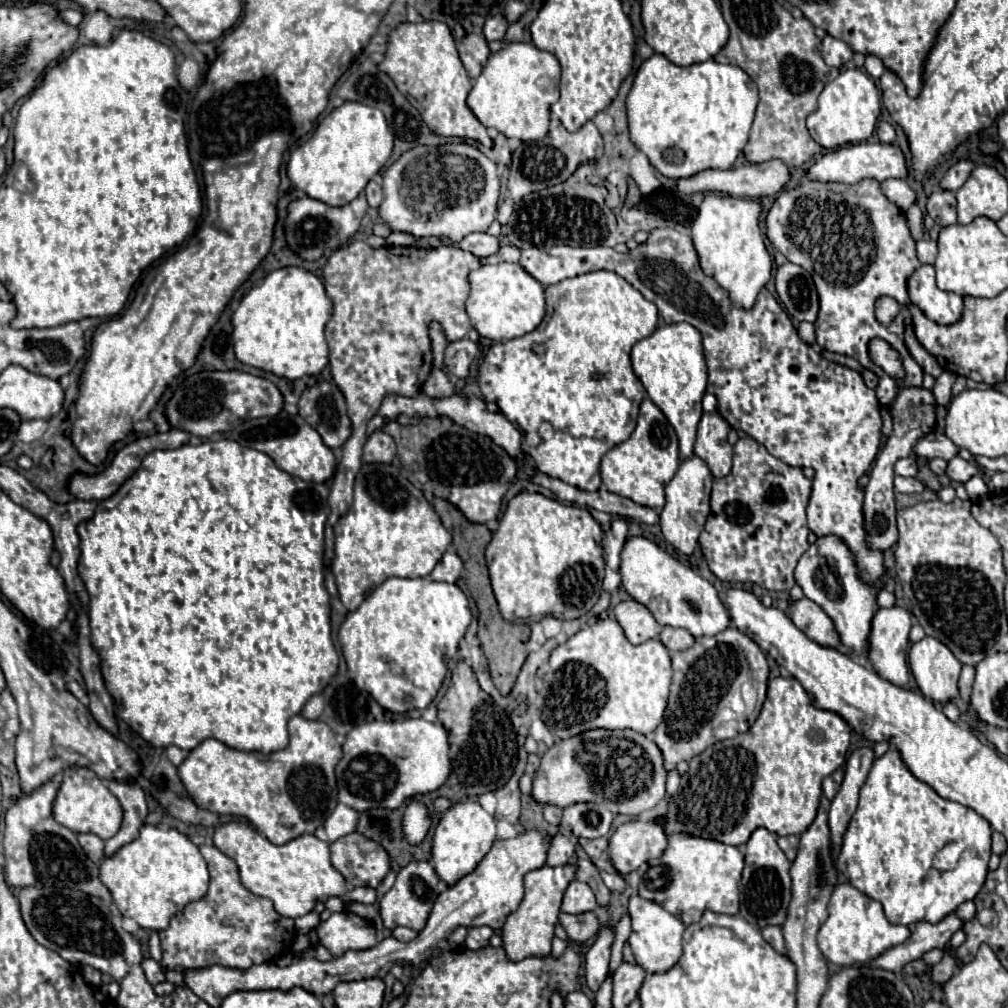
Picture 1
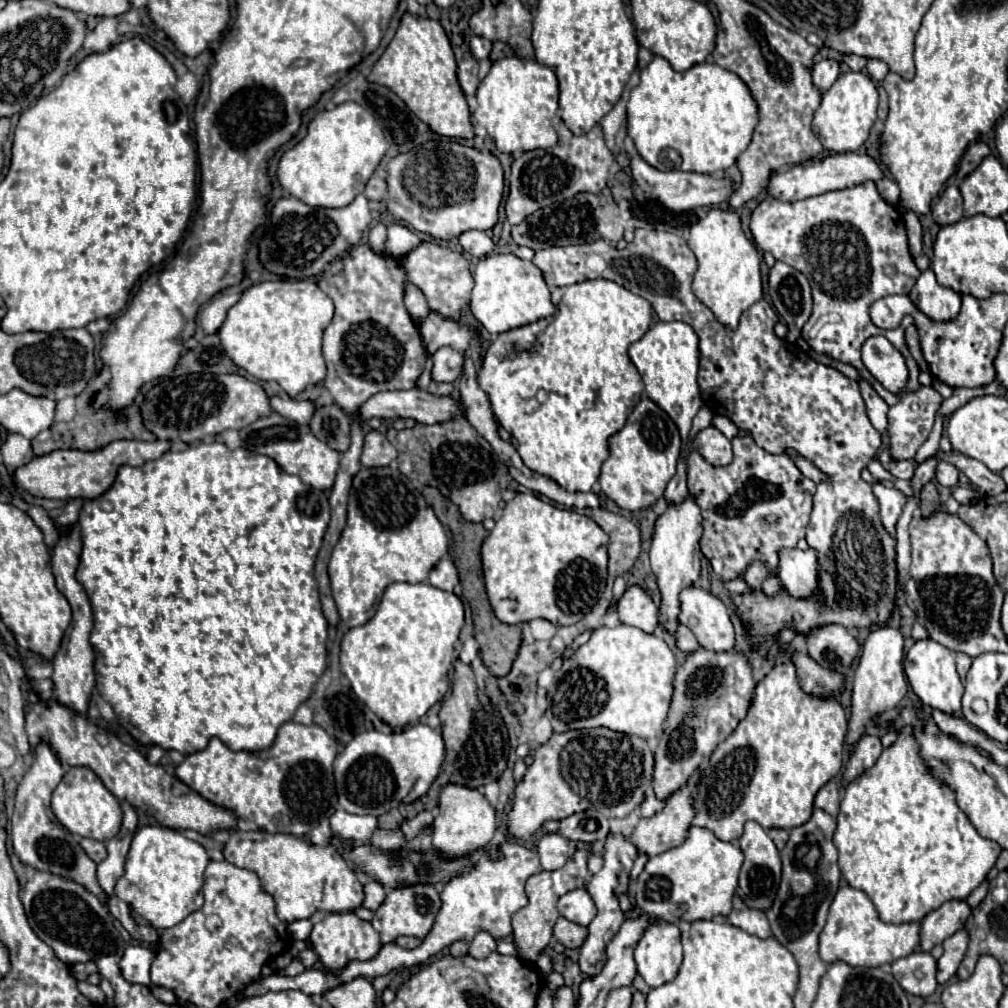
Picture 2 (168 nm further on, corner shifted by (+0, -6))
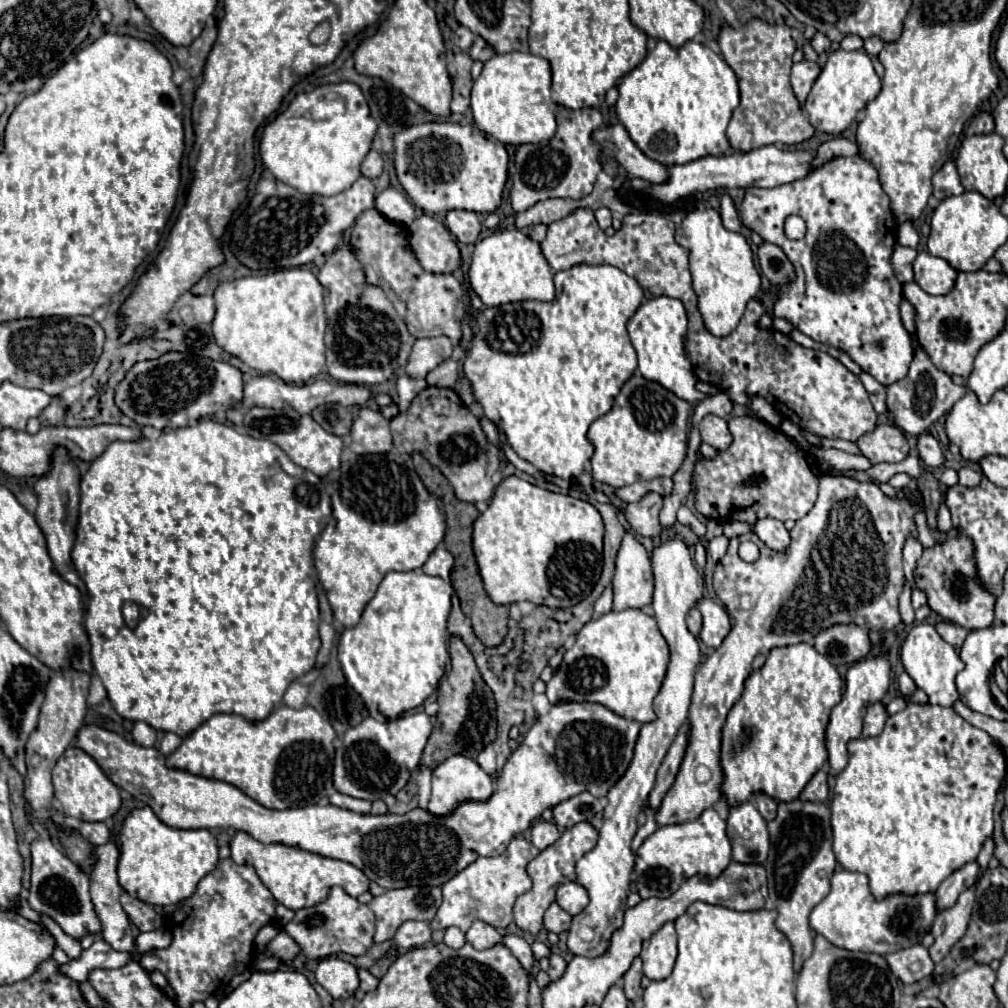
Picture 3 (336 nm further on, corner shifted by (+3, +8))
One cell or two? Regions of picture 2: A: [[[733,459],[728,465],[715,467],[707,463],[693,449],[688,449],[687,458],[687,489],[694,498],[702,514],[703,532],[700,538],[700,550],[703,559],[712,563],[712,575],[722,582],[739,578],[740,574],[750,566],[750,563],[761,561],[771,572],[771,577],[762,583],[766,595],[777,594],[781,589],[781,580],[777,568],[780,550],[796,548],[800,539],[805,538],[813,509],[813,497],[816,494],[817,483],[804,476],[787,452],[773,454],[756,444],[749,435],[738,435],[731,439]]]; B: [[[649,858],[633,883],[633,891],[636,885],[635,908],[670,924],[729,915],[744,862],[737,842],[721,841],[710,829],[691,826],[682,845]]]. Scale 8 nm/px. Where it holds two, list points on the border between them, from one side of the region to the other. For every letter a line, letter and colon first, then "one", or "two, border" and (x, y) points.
A: one
B: one

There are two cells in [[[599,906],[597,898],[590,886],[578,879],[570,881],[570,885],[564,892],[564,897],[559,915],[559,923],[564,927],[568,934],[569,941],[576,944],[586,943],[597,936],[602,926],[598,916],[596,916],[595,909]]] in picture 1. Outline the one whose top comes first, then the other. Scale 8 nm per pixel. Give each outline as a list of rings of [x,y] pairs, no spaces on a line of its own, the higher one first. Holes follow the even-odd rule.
[[[576,878],[570,881],[570,885],[564,892],[561,912],[579,915],[587,911],[595,911],[597,906],[599,906],[597,898],[590,886]]]
[[[595,911],[579,915],[560,912],[559,923],[568,934],[569,941],[576,944],[586,943],[597,936],[602,926]]]

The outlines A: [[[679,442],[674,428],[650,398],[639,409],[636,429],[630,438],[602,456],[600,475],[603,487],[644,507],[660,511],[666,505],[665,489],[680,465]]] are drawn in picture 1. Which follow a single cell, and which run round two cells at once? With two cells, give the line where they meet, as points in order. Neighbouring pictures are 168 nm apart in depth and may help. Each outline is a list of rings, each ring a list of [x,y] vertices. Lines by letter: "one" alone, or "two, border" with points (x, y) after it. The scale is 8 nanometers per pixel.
A: one

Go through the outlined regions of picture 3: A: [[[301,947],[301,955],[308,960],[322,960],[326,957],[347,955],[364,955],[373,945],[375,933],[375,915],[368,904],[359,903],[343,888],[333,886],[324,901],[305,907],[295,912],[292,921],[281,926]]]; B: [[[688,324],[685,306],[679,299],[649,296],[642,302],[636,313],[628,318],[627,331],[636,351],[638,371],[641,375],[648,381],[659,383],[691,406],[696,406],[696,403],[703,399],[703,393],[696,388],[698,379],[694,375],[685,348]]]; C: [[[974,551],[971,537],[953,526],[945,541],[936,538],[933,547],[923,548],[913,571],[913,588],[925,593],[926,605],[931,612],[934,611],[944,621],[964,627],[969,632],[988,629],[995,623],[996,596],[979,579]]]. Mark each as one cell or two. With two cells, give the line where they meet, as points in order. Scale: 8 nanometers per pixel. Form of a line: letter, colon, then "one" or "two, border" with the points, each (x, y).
A: one
B: one
C: one

